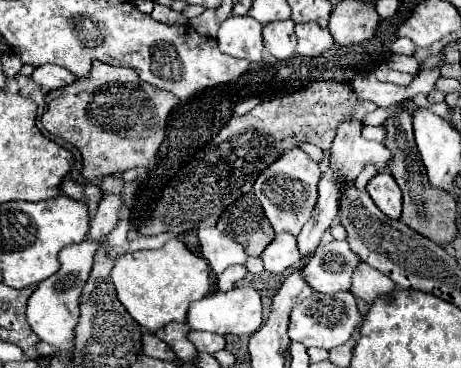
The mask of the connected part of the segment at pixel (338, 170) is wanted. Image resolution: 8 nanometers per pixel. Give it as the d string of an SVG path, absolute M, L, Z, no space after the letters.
M345 120L343 124L339 124L337 138L333 140L333 146L329 150L329 166L323 172L321 182L319 182L319 200L317 200L317 206L313 210L311 220L303 226L303 230L299 234L299 240L297 240L297 248L299 248L299 254L301 254L303 260L309 258L309 256L313 256L315 248L319 246L319 242L321 242L321 238L325 234L325 230L331 226L333 218L339 214L339 202L341 202L343 190L357 180L359 172L367 164L373 164L377 168L377 172L385 172L387 166L389 166L389 162L391 162L391 150L387 150L381 142L367 142L361 136L361 126L359 126L357 120Z

